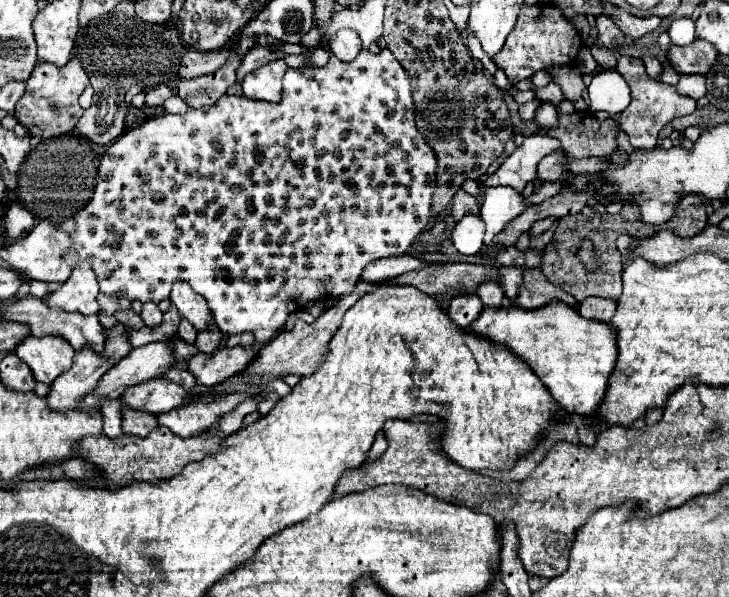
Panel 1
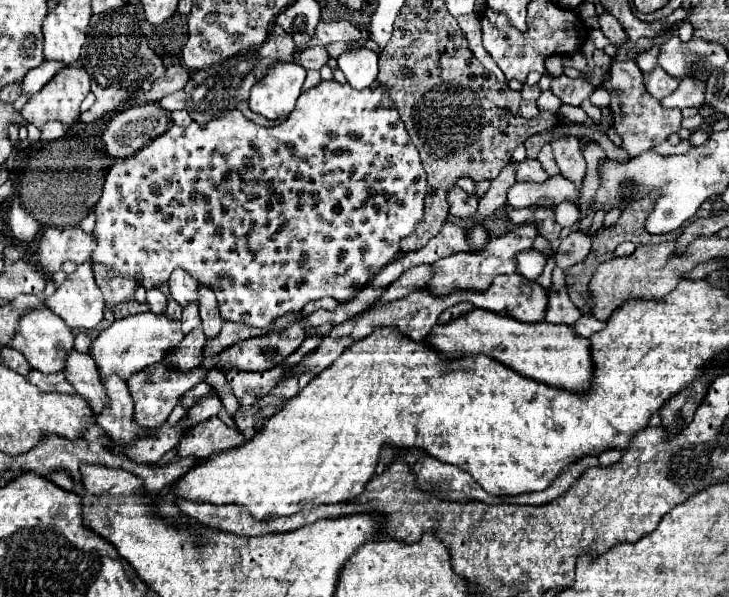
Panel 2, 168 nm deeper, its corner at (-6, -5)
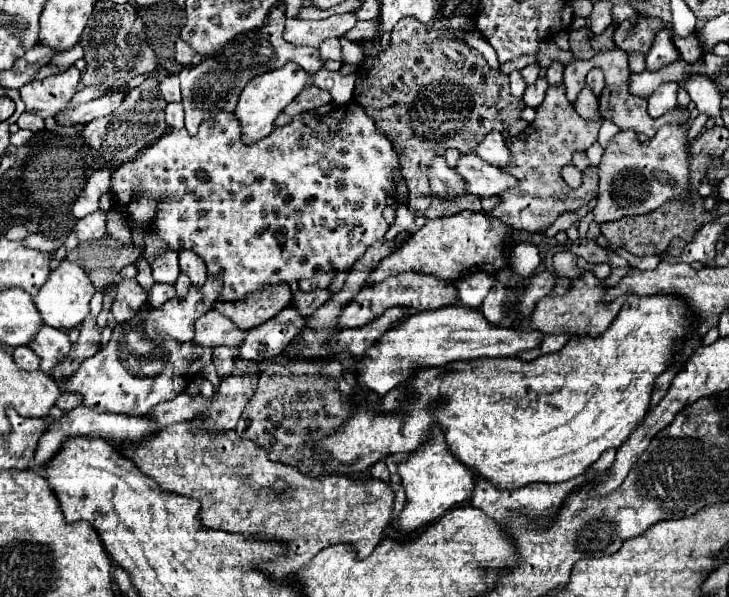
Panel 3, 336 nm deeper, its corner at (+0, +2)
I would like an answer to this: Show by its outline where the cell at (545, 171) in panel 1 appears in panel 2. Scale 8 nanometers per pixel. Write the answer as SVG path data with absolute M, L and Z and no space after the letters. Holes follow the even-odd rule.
M525 159L517 167L517 181L529 181L529 183L543 183L547 181L547 171L541 167L539 161Z

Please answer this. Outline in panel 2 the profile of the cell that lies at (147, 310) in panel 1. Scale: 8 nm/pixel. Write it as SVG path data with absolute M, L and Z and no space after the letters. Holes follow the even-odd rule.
M151 289L151 291L147 291L147 303L149 303L149 307L151 307L153 313L157 313L157 315L165 313L167 299L165 299L165 295L163 295L159 289Z

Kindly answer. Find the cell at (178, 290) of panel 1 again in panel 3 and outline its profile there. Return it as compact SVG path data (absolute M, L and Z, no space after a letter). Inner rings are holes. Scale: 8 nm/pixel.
M167 250L163 254L159 254L153 262L151 262L151 270L153 270L153 278L155 282L167 282L173 284L179 276L179 262L177 262L177 252Z

